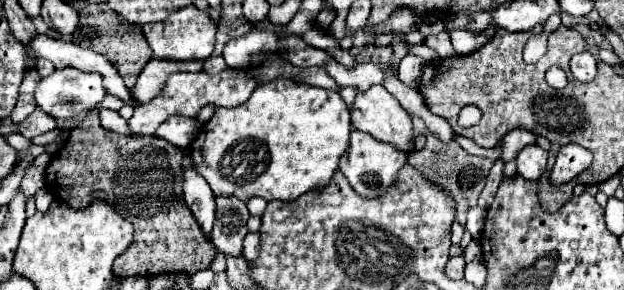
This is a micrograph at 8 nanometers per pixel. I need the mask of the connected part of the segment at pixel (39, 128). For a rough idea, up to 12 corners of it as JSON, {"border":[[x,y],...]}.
{"border":[[35,110],[17,124],[17,132],[33,138],[57,128],[53,116]]}

